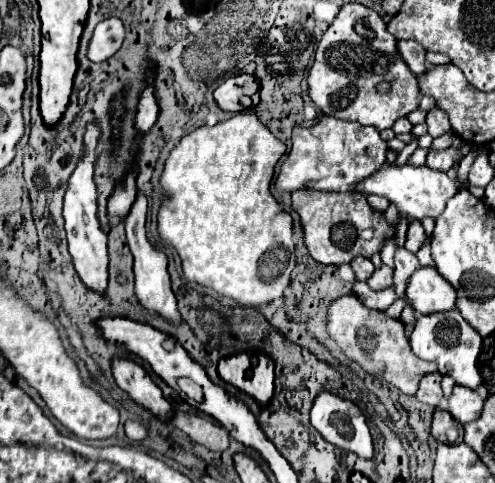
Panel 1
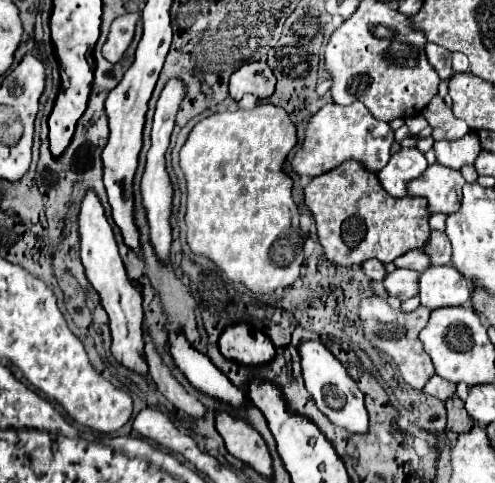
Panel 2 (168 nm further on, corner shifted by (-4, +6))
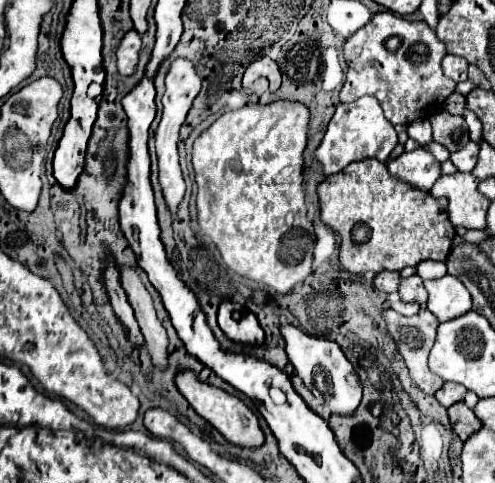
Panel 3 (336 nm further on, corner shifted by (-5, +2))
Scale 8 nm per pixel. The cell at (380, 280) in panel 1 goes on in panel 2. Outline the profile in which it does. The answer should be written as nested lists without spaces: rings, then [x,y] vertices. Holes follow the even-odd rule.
[[[396,268],[394,272],[384,276],[382,284],[386,286],[390,296],[398,296],[404,302],[418,294],[418,272],[408,268]]]

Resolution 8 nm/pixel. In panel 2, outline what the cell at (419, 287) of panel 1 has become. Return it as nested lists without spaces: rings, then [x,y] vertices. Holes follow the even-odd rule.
[[[430,266],[420,274],[418,296],[422,306],[436,310],[444,306],[464,306],[472,292],[454,266]]]

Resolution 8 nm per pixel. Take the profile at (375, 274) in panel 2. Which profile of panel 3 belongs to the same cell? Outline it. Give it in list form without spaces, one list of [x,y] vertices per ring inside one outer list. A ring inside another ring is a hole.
[[[383,270],[381,274],[375,276],[375,286],[381,290],[381,292],[397,292],[399,290],[399,282],[401,282],[401,276],[399,272],[389,272],[389,270]]]

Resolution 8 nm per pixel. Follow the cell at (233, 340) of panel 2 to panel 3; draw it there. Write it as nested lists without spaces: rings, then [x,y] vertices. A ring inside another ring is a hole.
[[[231,300],[219,304],[219,326],[227,338],[237,342],[261,344],[265,338],[255,314]]]

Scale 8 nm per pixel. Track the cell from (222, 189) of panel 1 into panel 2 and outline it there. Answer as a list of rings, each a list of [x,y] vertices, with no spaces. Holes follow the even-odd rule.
[[[260,104],[252,110],[234,110],[234,112],[218,112],[218,114],[212,114],[208,118],[204,118],[202,122],[198,122],[186,144],[182,146],[180,150],[180,168],[184,172],[184,178],[186,178],[186,192],[188,192],[188,198],[186,198],[186,214],[184,214],[184,222],[186,222],[186,242],[190,246],[190,250],[196,254],[196,256],[204,256],[208,258],[210,262],[214,262],[230,280],[234,282],[242,282],[246,284],[246,288],[254,294],[272,294],[274,290],[278,288],[286,288],[286,286],[292,286],[298,276],[300,276],[300,266],[304,262],[304,254],[302,254],[302,244],[304,244],[304,236],[300,232],[300,226],[298,226],[298,206],[292,198],[292,180],[290,176],[284,174],[282,170],[282,164],[288,156],[288,152],[296,146],[296,128],[294,124],[290,122],[288,114],[280,108],[280,106],[272,106],[272,104]]]

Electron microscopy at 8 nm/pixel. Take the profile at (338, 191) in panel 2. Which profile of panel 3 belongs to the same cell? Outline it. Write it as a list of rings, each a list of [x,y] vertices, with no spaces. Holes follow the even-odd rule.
[[[379,160],[353,162],[345,170],[327,176],[319,184],[317,194],[321,202],[321,220],[341,236],[343,244],[339,252],[339,262],[351,274],[403,270],[405,266],[417,266],[423,260],[443,262],[451,250],[455,226],[449,222],[447,198],[433,198],[429,192],[413,188],[411,184],[391,176],[387,164]]]

